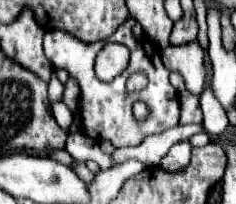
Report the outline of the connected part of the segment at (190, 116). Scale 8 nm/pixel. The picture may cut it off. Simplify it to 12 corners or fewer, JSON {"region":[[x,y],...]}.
{"region":[[181,93],[179,125],[201,123],[199,97]]}

